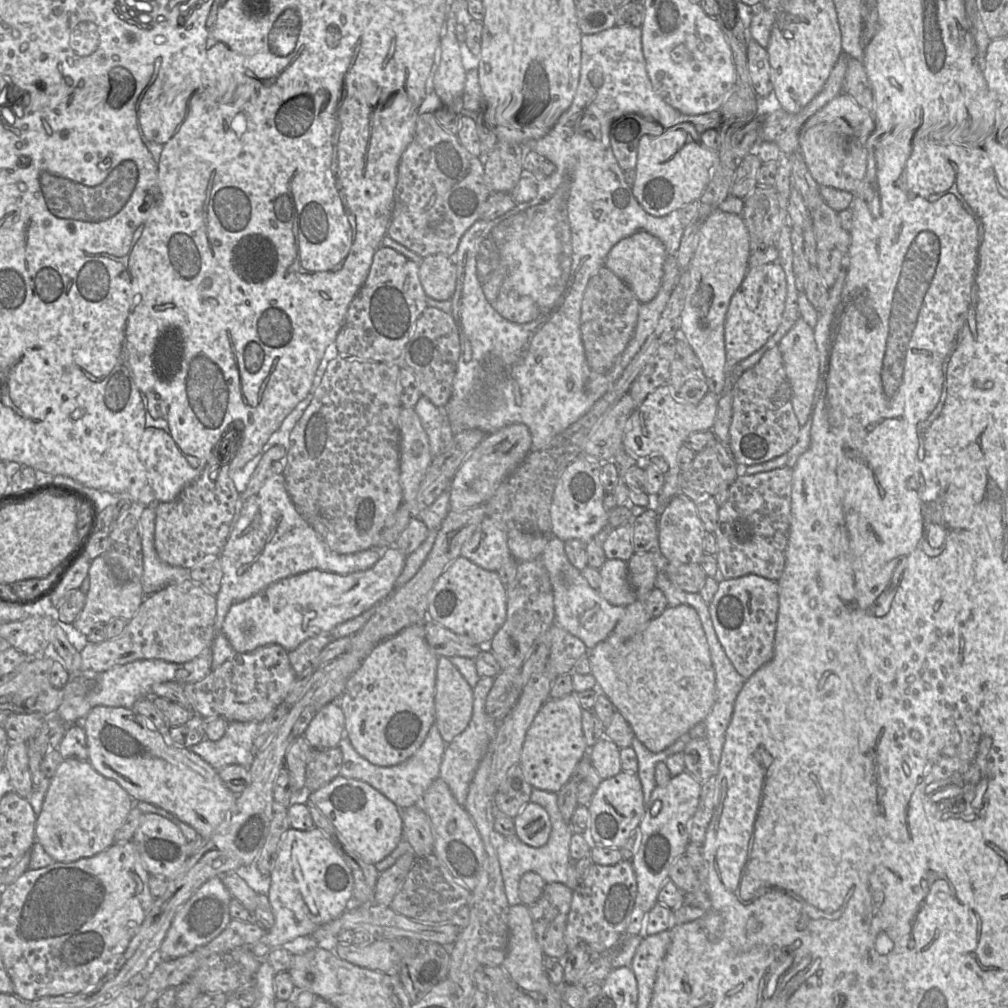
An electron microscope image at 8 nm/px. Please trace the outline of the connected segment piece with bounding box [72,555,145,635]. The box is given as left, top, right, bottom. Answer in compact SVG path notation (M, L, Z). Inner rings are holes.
M104 555L98 556L90 562L88 579L89 590L86 593L85 605L72 623L73 627L84 635L87 635L94 626L106 625L113 619L131 620L145 599L141 582L118 581L114 577Z

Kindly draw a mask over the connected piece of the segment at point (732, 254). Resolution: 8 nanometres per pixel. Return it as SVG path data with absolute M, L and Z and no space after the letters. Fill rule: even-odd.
M717 209L703 223L694 256L687 268L689 287L685 293L680 336L690 344L699 358L708 380L709 390L716 395L722 394L727 381L727 374L725 372L727 364L725 349L726 314L732 296L743 282L749 269L750 254L749 233L742 216Z

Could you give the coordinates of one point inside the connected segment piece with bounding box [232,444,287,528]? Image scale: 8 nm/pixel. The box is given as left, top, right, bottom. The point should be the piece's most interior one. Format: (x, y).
(273, 462)

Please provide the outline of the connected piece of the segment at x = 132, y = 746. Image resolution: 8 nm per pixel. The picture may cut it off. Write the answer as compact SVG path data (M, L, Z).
M97 706L93 708L85 719L82 721L81 725L86 733L86 742L89 753L88 761L93 766L93 768L105 778L114 780L117 782L133 799L133 801L142 801L150 803L165 811L173 814L180 821L192 827L199 836L204 839L209 839L217 828L226 820L230 815L230 811L235 805L235 801L238 795L235 795L231 792L222 782L219 777L218 771L215 770L211 765L204 761L200 756L193 753L190 749L177 747L171 742L167 742L163 735L153 728L150 723L143 716L138 715L132 709L123 708L123 707L104 707Z

